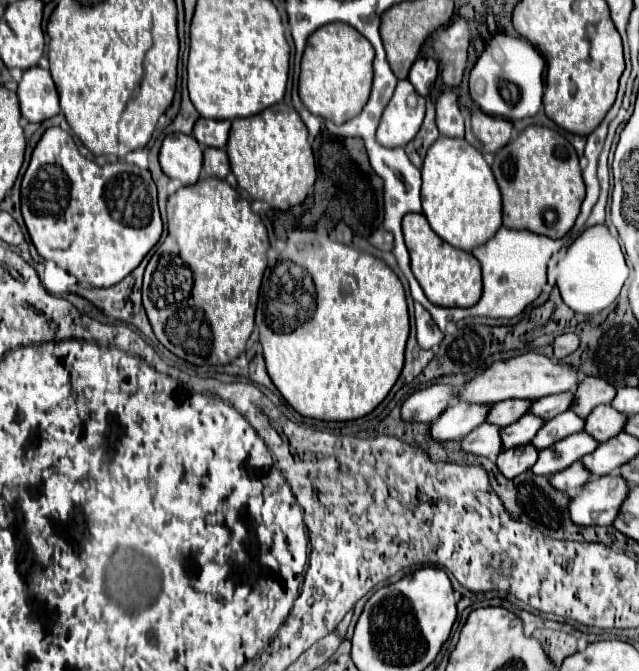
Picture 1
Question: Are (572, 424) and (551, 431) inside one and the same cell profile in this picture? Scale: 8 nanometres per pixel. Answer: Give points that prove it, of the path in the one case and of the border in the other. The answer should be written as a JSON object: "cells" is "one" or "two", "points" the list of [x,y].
{"cells":"one","points":[[568,422]]}

